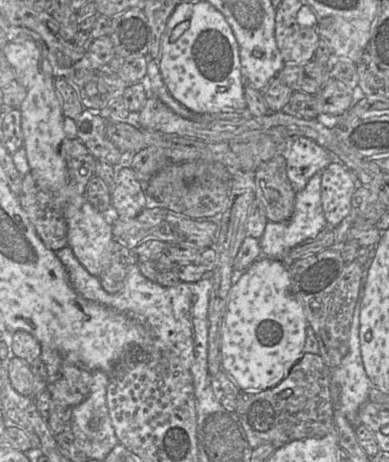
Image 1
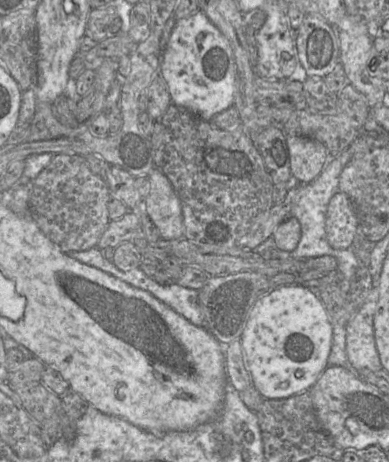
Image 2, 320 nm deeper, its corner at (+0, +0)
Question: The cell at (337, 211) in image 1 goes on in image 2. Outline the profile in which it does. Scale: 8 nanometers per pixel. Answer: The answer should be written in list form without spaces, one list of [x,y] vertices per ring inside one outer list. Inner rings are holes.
[[[338,191],[329,201],[326,212],[326,237],[335,249],[351,248],[359,233],[359,218],[351,199]]]

